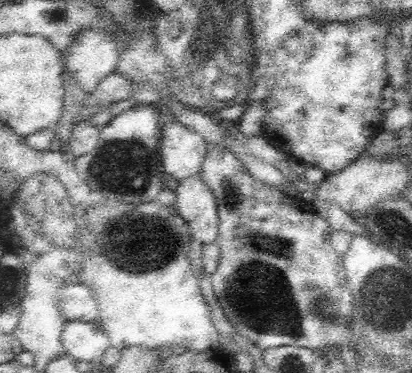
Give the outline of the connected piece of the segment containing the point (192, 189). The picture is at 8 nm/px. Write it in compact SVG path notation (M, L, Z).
M200 172L178 182L174 205L186 221L192 238L203 245L214 243L219 233L219 216L212 189L208 188Z

